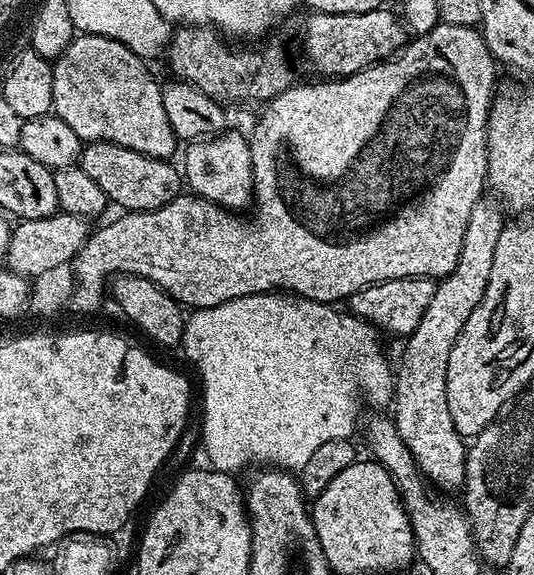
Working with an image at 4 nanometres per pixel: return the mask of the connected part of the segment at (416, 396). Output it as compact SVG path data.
M484 196L477 204L473 204L473 212L469 212L469 224L465 224L465 240L461 240L461 256L457 256L457 264L453 272L436 285L433 300L429 302L429 308L425 308L425 316L421 318L421 324L412 334L406 335L403 346L403 359L397 362L395 374L395 397L393 399L393 421L401 440L405 440L405 448L413 456L417 468L423 477L436 491L464 489L466 480L466 458L468 443L462 434L457 432L453 424L453 416L449 412L449 400L447 399L447 369L449 368L449 352L453 352L453 344L473 308L481 304L481 296L485 296L485 288L489 284L489 276L493 273L493 255L497 252L497 240L501 240L501 232L505 225L504 207L500 199L495 196Z

